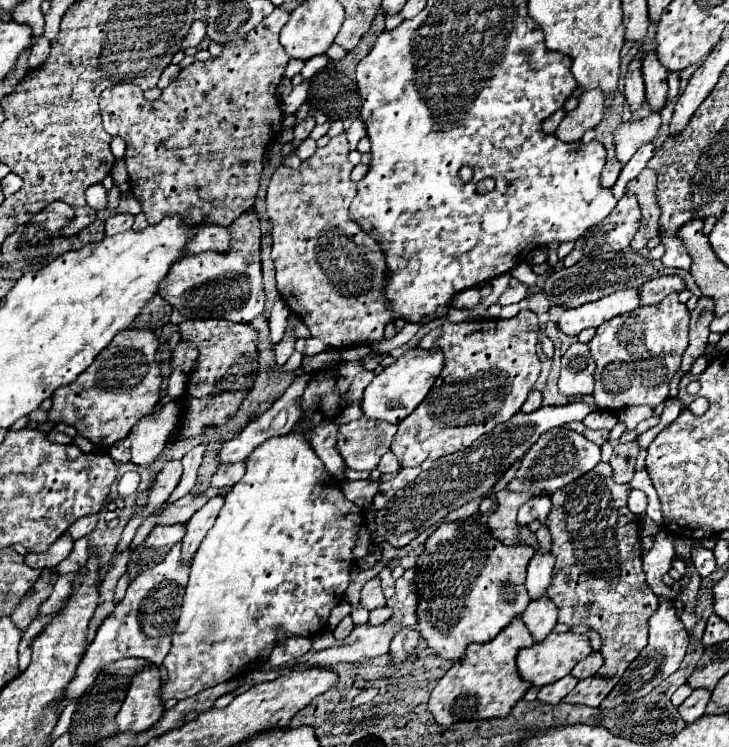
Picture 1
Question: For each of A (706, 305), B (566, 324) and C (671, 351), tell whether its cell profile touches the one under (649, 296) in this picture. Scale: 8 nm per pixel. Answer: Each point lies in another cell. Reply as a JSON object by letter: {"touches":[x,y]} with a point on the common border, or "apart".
{"A":"apart","B":{"touches":[640,296]},"C":{"touches":[660,301]}}

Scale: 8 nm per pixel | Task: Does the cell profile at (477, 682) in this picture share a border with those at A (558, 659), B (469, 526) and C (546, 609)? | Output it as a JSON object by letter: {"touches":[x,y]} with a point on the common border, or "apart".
{"A":{"touches":[516,664]},"B":{"touches":[484,641]},"C":{"touches":[527,628]}}

